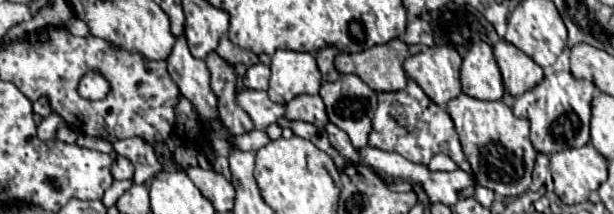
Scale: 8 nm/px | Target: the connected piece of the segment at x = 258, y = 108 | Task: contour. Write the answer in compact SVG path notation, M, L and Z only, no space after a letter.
M242 90L238 92L236 100L246 110L246 114L252 118L256 130L266 130L272 122L284 116L284 104L272 102L266 92Z

